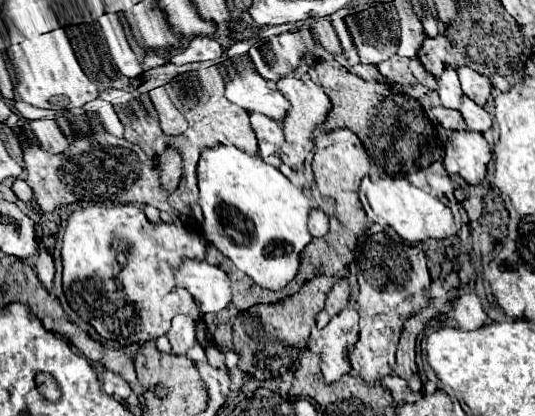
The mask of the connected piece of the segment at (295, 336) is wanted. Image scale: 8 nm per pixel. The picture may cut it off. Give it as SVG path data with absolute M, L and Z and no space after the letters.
M318 275L312 281L304 283L304 287L296 295L292 295L292 299L284 299L284 303L280 301L272 305L254 305L238 313L234 321L234 351L240 357L238 369L258 381L266 381L278 377L282 365L290 367L298 359L298 355L282 355L282 351L286 351L288 347L304 349L308 345L316 317L324 309L326 295L334 283L333 278Z

